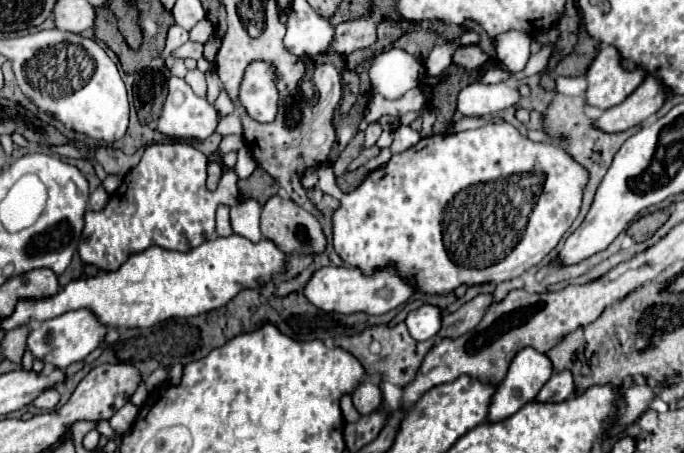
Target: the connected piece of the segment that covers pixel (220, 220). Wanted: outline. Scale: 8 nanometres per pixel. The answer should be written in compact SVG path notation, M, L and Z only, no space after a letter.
M219 206L219 208L217 208L217 234L219 234L219 236L231 236L229 208L227 208L227 206Z

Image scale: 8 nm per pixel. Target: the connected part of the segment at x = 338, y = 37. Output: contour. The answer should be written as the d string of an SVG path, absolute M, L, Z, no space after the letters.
M367 16L363 20L343 22L343 24L335 26L331 52L347 56L357 48L371 46L375 42L375 38L377 38L375 36L375 28L377 28L377 24L371 20L371 16Z

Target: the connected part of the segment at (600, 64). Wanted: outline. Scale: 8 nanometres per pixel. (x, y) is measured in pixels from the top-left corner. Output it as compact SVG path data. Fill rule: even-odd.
M601 46L597 58L587 70L589 88L585 98L589 106L603 110L613 108L633 94L645 80L647 72L641 66L627 70L621 62L621 52L615 46Z

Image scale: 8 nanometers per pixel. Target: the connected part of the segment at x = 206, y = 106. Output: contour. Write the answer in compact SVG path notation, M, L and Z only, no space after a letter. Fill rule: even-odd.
M177 76L169 78L169 92L157 130L171 138L205 140L217 130L221 114L205 100L195 96L191 86Z

